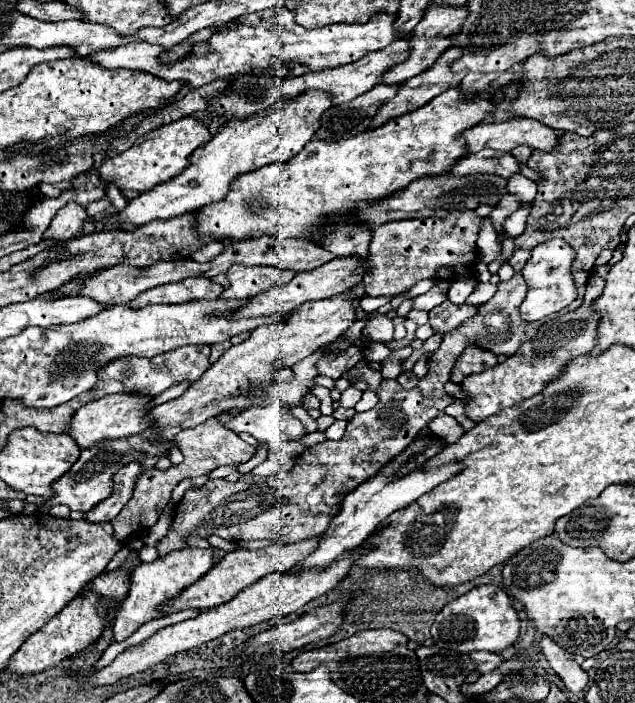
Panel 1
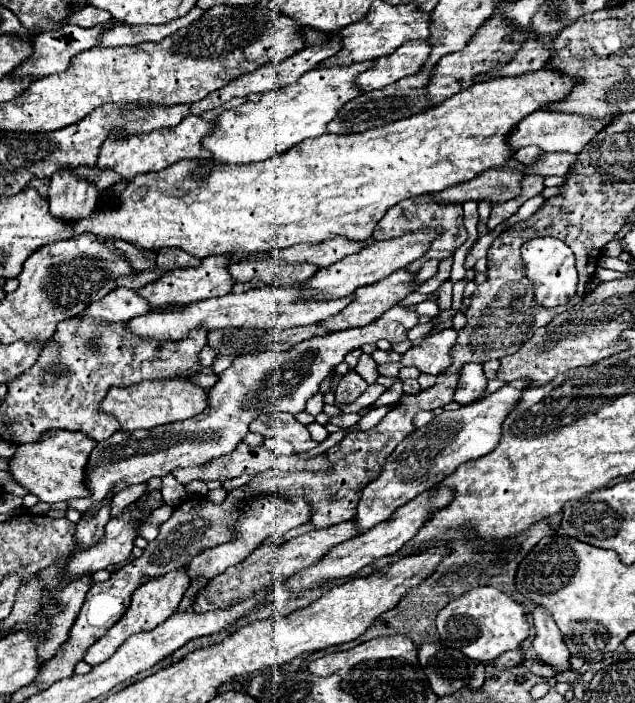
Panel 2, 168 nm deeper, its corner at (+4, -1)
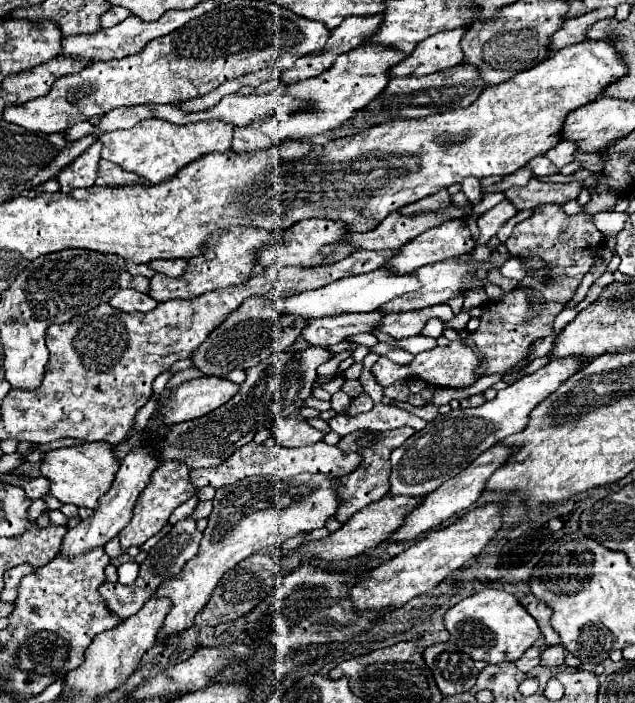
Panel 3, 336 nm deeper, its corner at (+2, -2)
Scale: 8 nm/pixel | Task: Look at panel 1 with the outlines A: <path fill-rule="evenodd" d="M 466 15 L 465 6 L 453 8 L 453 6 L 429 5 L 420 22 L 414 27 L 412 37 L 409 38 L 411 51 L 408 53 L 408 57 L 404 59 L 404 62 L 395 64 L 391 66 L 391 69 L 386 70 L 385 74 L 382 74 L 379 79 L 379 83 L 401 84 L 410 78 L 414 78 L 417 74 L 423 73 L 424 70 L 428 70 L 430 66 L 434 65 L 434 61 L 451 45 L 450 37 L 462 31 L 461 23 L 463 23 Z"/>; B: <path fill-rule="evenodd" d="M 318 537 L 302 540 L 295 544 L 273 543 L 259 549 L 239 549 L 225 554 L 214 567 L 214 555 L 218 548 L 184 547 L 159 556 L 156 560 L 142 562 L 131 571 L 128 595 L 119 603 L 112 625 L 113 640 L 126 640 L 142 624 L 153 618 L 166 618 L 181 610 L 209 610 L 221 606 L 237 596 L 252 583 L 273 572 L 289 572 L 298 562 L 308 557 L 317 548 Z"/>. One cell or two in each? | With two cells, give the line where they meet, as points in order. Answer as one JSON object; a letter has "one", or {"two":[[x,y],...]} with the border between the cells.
{"A":"one","B":{"two":[[212,567],[190,585],[172,597],[168,597],[156,609],[158,617]]}}

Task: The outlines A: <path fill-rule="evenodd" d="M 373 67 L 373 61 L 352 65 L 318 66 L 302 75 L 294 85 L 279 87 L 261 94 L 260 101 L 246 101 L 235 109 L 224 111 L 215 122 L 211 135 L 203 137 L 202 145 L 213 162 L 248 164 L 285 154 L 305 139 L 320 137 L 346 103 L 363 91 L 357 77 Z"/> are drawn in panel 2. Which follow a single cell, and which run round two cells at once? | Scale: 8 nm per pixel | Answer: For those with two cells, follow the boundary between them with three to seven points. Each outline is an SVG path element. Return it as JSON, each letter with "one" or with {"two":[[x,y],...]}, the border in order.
{"A":"one"}

